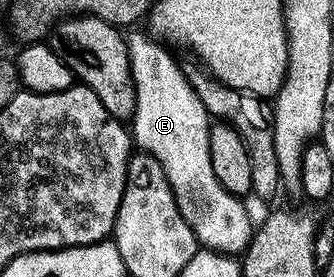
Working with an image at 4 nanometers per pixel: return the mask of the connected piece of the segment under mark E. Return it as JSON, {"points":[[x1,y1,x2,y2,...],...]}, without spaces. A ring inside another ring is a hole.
{"points":[[138,30,129,31,126,36,126,49,129,52,130,75,134,82,134,114,130,120,130,132,133,143,137,147,139,145,141,151,144,151,149,156,155,157,156,160,160,162,161,168,165,172,165,177,168,178,169,186,173,191,173,196,176,198,177,208,180,210,184,220,188,222,189,228,192,230,194,237,197,238,199,245,207,251,225,252,226,255,233,256,239,255,240,253,243,253,247,245,250,244,250,240,254,233,254,222,251,222,250,220,250,216,244,206,245,201,241,197,234,196,230,191,226,190,213,173,210,150,210,129,212,120,209,112,204,104,200,102,200,98,197,97,196,92,192,90,192,86,188,84,179,61,176,58,174,60,171,54,164,48,166,46,162,45,159,41,152,39,147,33,144,33,144,35,134,31]]}

